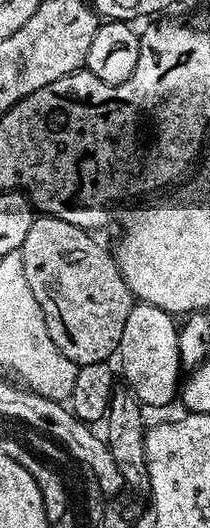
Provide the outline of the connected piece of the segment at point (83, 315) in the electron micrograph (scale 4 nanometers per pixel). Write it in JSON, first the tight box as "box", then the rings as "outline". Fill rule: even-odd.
{"box":[20,214,136,366],"outline":[[[38,214],[20,249],[24,278],[28,278],[28,286],[32,289],[36,303],[40,305],[44,326],[48,326],[48,334],[52,342],[56,342],[56,350],[79,366],[105,364],[111,359],[109,356],[113,357],[117,353],[120,334],[124,334],[124,322],[128,322],[128,314],[136,303],[114,262],[111,249],[97,244],[90,236],[93,235],[87,229],[72,226],[72,222],[64,222],[64,218]]]}

